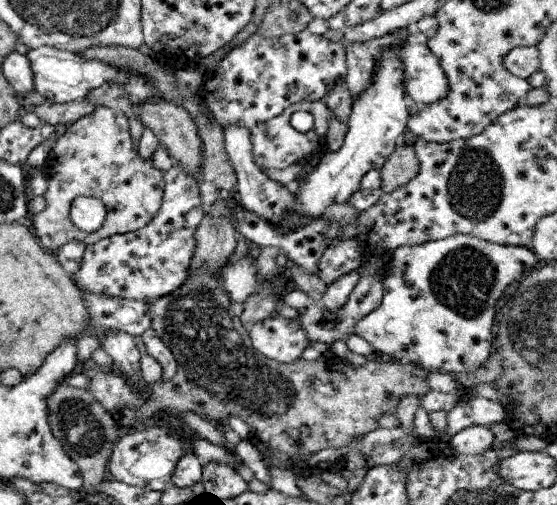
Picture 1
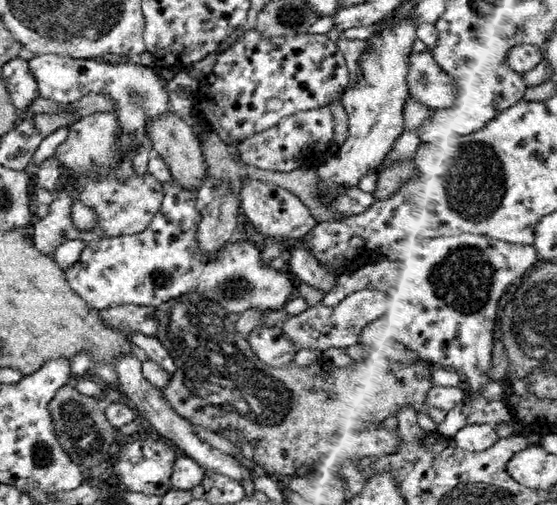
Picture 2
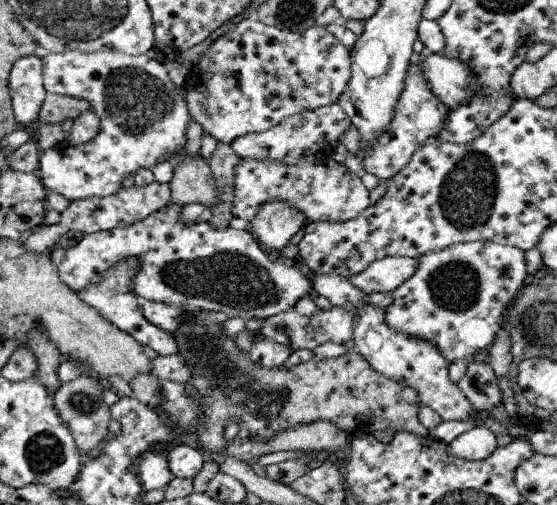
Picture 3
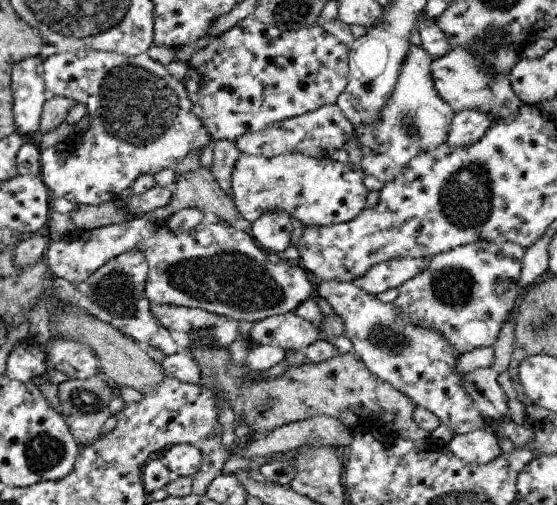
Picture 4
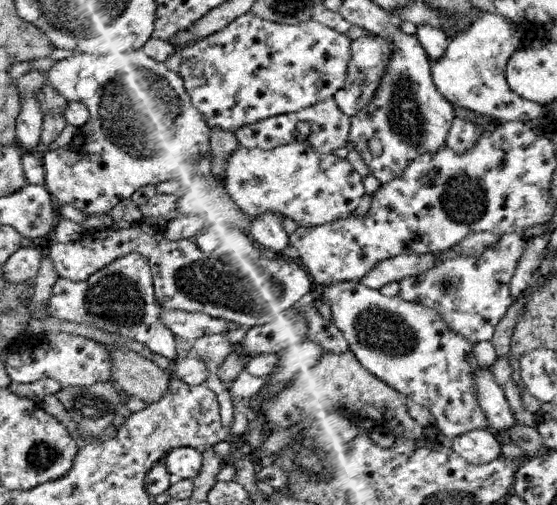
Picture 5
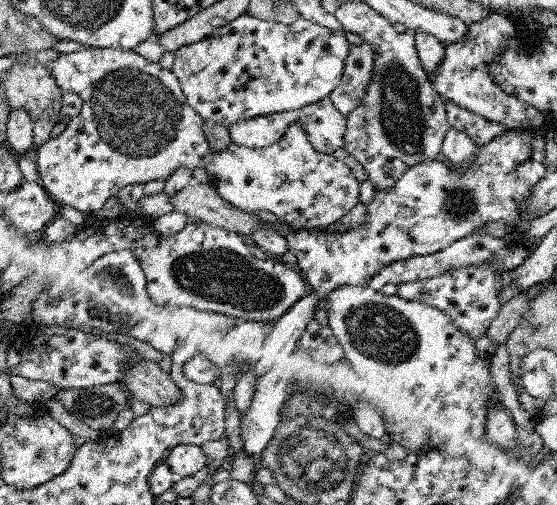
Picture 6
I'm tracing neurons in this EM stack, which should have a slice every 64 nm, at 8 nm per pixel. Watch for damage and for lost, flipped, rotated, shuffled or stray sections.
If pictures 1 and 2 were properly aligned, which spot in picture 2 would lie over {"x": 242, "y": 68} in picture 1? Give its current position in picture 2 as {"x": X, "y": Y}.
{"x": 240, "y": 72}

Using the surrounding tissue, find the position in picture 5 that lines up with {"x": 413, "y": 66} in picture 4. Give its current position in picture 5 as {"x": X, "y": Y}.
{"x": 411, "y": 62}

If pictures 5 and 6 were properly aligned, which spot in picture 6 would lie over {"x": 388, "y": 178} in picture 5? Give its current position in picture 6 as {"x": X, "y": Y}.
{"x": 384, "y": 179}

